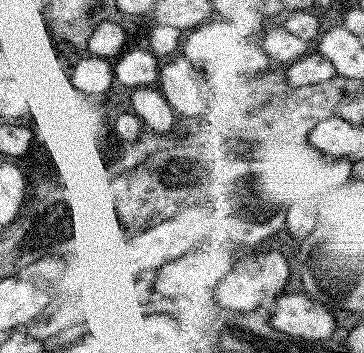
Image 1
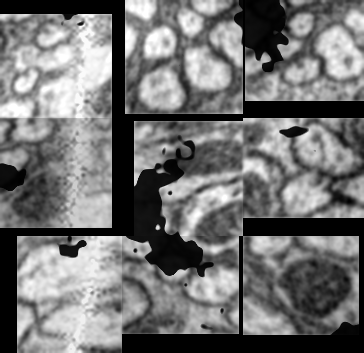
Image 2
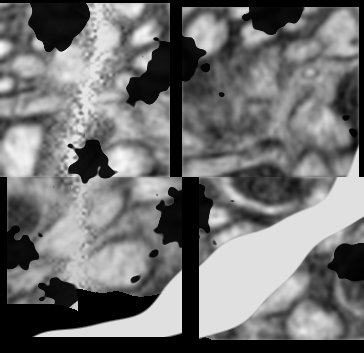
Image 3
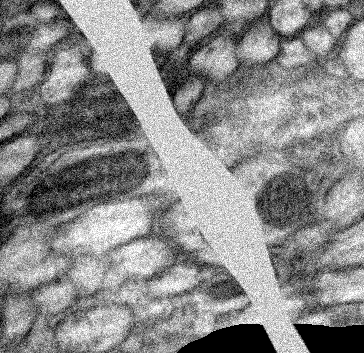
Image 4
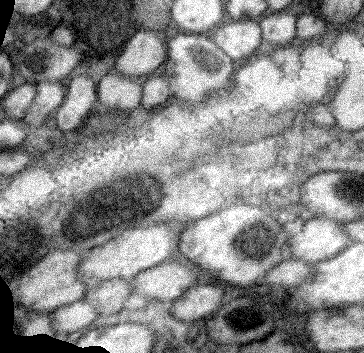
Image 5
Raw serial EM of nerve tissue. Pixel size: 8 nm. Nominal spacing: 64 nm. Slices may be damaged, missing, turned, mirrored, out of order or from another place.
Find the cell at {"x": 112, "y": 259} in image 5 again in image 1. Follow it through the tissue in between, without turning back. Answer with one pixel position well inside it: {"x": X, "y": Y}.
{"x": 171, "y": 240}

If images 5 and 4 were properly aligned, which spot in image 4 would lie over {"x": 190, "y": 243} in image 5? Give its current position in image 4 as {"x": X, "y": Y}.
{"x": 163, "y": 224}

